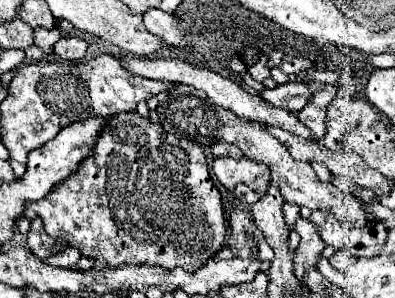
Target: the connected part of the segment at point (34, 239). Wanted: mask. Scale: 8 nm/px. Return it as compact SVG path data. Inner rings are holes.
M33 219L31 221L31 229L27 233L27 245L31 247L31 251L41 257L41 259L47 259L55 253L61 253L65 249L65 243L59 241L59 239L53 239L49 237L45 231L43 231L43 223L41 219Z

